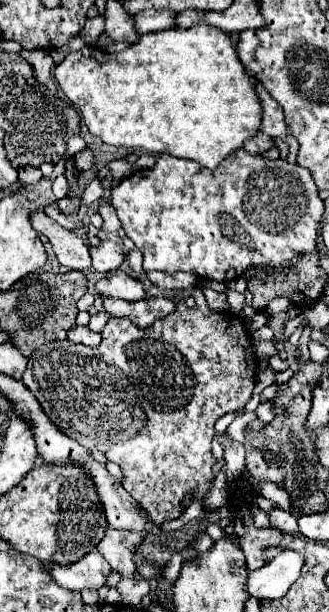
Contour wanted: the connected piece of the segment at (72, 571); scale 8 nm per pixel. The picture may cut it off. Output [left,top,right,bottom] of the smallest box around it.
[47,552,111,592]

